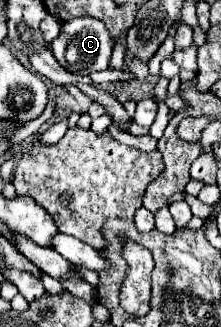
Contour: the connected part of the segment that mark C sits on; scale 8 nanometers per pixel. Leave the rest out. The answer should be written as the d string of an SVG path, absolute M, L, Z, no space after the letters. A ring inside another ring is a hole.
M80 16L70 22L64 22L58 38L52 42L52 52L56 60L62 64L62 68L74 74L82 74L82 76L110 68L112 48L114 48L114 40L108 28L104 26L104 22L90 16Z

